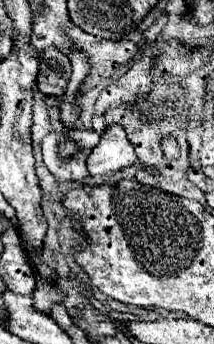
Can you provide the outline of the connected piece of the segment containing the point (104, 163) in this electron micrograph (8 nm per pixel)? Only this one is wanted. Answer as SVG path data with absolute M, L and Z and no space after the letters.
M119 124L109 126L101 134L101 142L87 156L87 170L91 176L119 172L137 160L133 144Z

